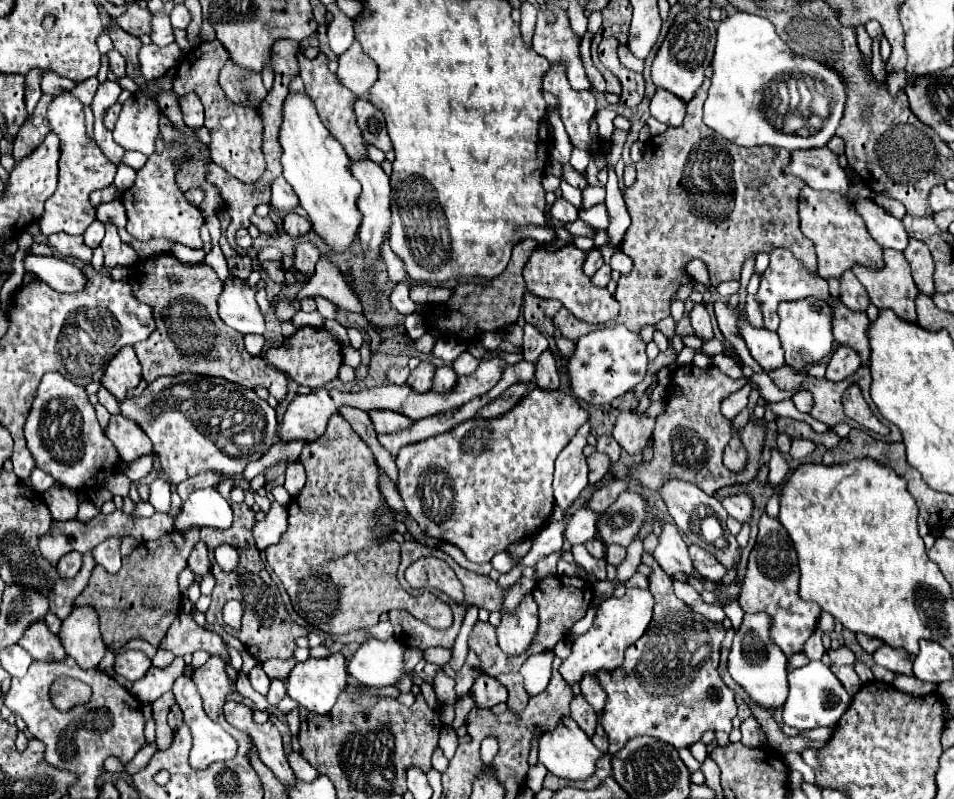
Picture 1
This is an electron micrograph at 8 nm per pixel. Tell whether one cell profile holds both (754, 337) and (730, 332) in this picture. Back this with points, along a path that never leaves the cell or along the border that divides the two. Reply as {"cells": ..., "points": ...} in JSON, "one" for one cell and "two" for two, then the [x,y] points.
{"cells":"two","points":[[735,310],[739,332],[751,356],[756,360],[756,363],[760,364],[764,371]]}

